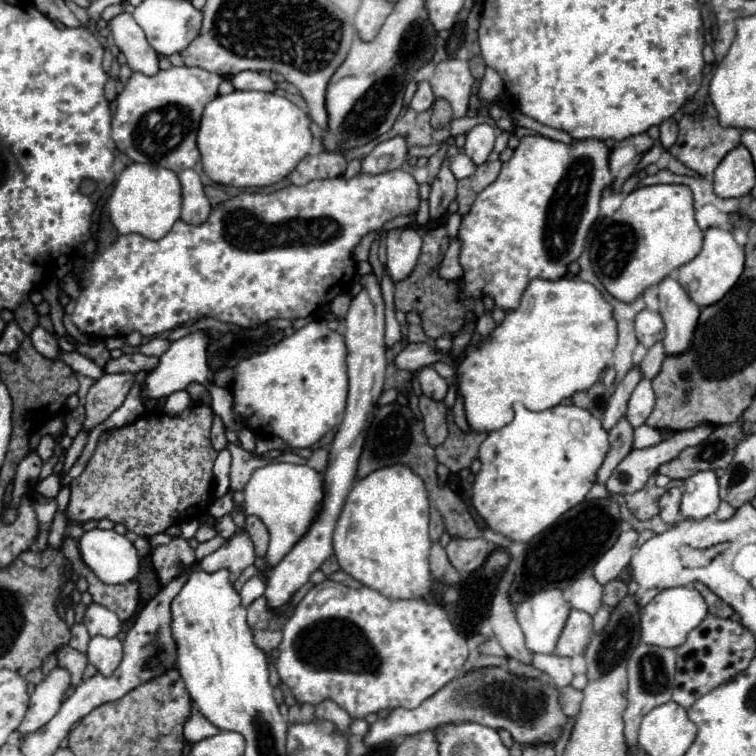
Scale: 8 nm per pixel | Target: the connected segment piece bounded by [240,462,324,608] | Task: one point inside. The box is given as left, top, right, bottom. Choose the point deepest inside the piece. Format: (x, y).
(286, 497)

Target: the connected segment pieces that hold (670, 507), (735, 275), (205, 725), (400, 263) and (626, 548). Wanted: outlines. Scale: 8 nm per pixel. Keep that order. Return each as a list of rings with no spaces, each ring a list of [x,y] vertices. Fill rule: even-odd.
[[[670,488],[660,498],[660,518],[666,524],[676,524],[680,520],[680,500],[682,500],[682,490],[680,488]]]
[[[708,228],[704,232],[704,246],[700,254],[678,270],[678,282],[686,290],[690,300],[696,306],[704,308],[708,304],[716,304],[716,300],[722,300],[726,292],[736,284],[742,270],[744,270],[744,248],[738,246],[732,232],[724,228]]]
[[[192,708],[188,720],[184,722],[184,740],[188,744],[196,744],[208,736],[216,736],[220,730],[212,726],[196,708]]]
[[[412,226],[396,228],[386,234],[386,252],[388,252],[386,268],[394,282],[406,278],[412,272],[420,254],[420,246],[422,234]]]
[[[628,530],[622,532],[616,540],[616,544],[594,564],[592,568],[592,576],[606,586],[608,582],[616,580],[618,574],[622,572],[622,568],[626,568],[630,564],[632,552],[636,548],[636,540],[638,540],[638,532],[636,530]]]

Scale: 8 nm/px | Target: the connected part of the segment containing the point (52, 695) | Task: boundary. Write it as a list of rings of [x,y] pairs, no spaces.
[[[54,668],[44,678],[44,682],[36,686],[34,694],[30,696],[28,714],[22,720],[20,728],[16,730],[18,738],[26,736],[28,732],[40,730],[44,724],[48,724],[48,720],[52,720],[52,716],[56,716],[68,686],[70,686],[70,674],[64,668]]]

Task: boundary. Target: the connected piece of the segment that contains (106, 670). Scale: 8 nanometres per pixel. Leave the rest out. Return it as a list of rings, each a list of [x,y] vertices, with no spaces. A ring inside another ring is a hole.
[[[94,636],[88,644],[88,662],[104,676],[110,676],[122,660],[122,642],[118,638]]]

